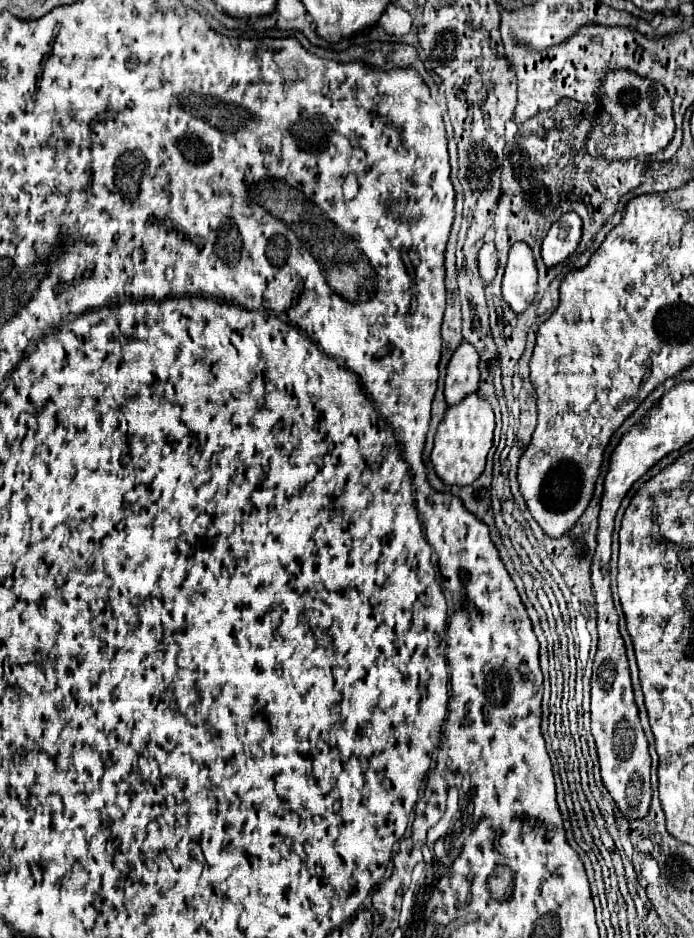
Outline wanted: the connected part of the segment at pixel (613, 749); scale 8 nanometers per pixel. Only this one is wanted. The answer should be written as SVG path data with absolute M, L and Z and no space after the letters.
M595 592L599 646L591 676L591 734L597 744L601 780L625 818L643 818L651 804L651 756L649 744L639 724L639 712L633 700L625 644L617 628L617 612L611 592Z

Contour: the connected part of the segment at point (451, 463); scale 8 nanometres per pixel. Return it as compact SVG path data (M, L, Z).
M471 394L471 396L463 398L459 404L447 408L443 422L437 428L435 446L431 452L431 464L437 472L437 476L445 484L451 484L451 486L453 484L455 486L473 484L485 470L485 458L493 446L493 428L495 428L493 410L477 394Z

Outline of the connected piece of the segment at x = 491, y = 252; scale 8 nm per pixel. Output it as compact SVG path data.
M485 242L483 248L479 250L479 274L485 282L485 286L489 286L495 278L497 272L497 250L493 246L493 242Z

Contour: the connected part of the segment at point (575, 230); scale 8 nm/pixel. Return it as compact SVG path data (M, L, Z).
M567 212L563 218L559 218L551 230L547 232L541 248L541 256L545 266L557 266L563 260L567 260L581 240L581 220L575 216L575 212Z

